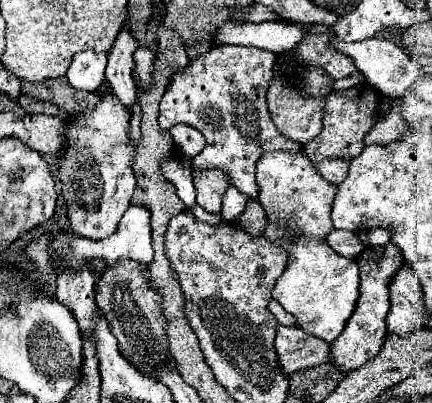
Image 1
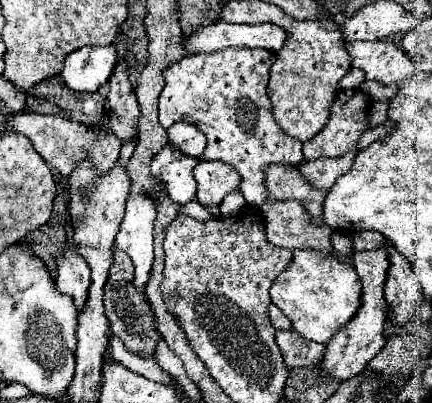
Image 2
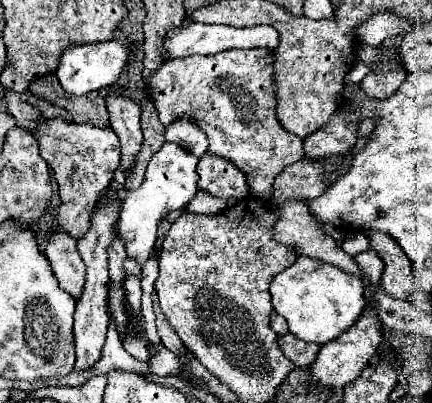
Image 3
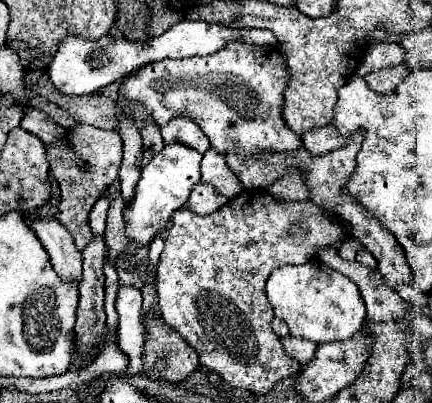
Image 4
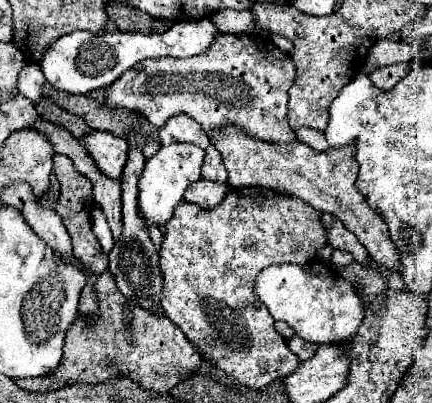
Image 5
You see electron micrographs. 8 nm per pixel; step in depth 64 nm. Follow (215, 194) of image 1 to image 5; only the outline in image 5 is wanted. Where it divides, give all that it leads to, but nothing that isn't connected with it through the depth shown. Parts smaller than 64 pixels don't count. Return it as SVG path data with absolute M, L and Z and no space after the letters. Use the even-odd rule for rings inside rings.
M214 146L206 148L206 158L202 164L202 178L214 180L214 182L228 182L228 172L224 168L224 162L220 160L220 152Z

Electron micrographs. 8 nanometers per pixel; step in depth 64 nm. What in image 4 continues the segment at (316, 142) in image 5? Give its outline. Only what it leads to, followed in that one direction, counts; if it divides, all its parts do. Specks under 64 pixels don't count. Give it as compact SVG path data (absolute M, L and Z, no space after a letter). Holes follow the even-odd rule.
M326 124L324 128L316 128L316 130L304 132L302 142L304 142L304 148L312 156L320 156L320 154L328 154L332 150L344 148L348 144L348 138L340 136L334 124Z

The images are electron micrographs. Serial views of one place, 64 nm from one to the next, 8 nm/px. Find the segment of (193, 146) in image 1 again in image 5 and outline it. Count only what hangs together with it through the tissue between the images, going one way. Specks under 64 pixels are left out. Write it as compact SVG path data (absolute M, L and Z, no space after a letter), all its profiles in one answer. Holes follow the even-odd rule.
M174 116L170 118L162 128L158 128L158 136L162 146L174 144L174 142L188 142L188 144L196 144L202 150L206 150L210 146L210 140L206 136L206 132L200 128L200 124L196 124L190 116Z

